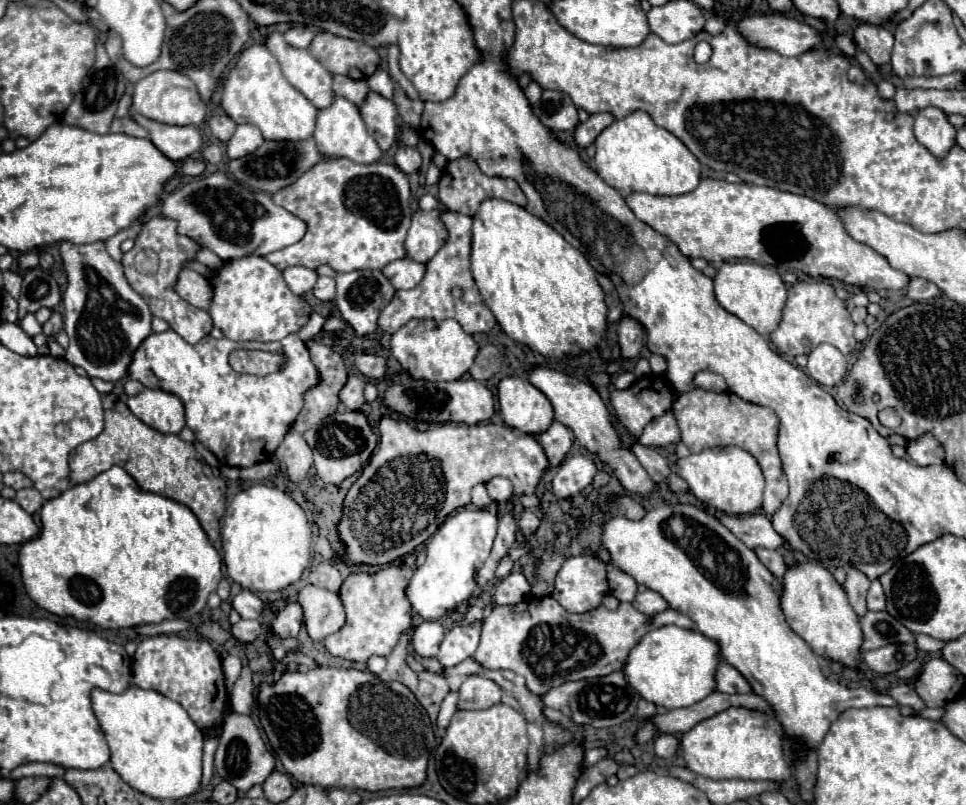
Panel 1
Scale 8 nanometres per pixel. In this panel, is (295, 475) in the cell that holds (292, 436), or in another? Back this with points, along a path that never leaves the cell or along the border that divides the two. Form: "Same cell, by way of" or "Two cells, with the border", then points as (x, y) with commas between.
Same cell, by way of (298, 456)

